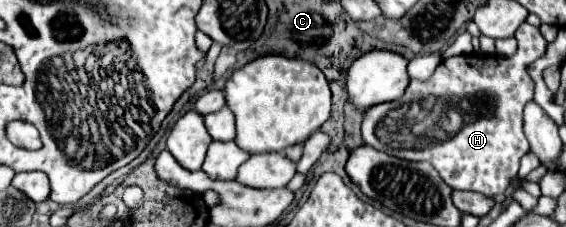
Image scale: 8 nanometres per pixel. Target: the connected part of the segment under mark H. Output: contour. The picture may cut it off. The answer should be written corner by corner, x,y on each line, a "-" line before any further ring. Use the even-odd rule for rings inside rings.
523,22
517,28
515,38
517,52
511,58
485,54
445,58
427,82
411,80
411,84
407,86
405,94
399,100
367,108
361,124
365,144
403,160
431,162
439,176
453,190
475,190
485,196
505,192
511,180
517,176
521,156
529,152
529,144
523,134
523,108
527,102
533,100
535,82
531,80
527,68
547,50
547,42
541,36
539,28
527,22

